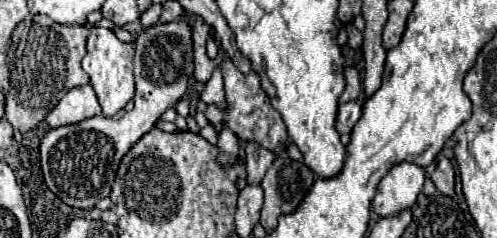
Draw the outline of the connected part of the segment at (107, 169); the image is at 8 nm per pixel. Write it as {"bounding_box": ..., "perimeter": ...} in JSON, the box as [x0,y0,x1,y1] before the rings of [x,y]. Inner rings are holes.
{"bounding_box":[39,20,193,208],"perimeter":[[[185,20],[169,22],[169,24],[155,24],[147,30],[143,30],[135,40],[135,84],[137,84],[135,108],[119,120],[111,120],[105,116],[93,116],[93,118],[87,118],[77,124],[49,130],[41,138],[41,146],[39,146],[41,170],[45,176],[47,188],[55,196],[59,196],[65,204],[75,206],[75,208],[93,208],[101,198],[109,196],[117,168],[121,164],[121,158],[141,140],[143,134],[147,134],[155,126],[157,118],[167,108],[173,108],[179,102],[179,98],[189,88],[191,76],[193,76],[193,42],[191,42],[191,28]]]}

